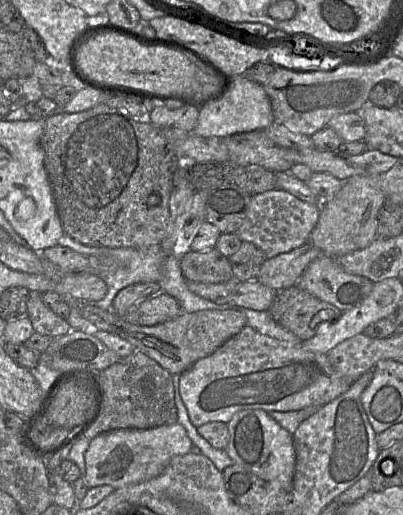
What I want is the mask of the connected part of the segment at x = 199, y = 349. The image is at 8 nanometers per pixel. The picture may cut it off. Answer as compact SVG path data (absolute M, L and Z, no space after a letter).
M70 295L61 296L69 305L76 307L81 315L97 327L98 330L104 330L130 342L135 350L141 351L158 364L160 364L169 373L180 375L189 369L198 360L211 355L228 339L240 332L240 330L247 324L247 318L240 309L245 308L229 308L225 310L201 310L197 312L183 312L176 318L166 321L154 326L137 325L125 321L123 318L116 315L112 309L104 309L95 305L94 301L78 300Z

